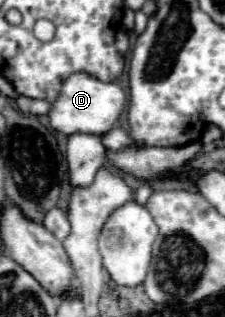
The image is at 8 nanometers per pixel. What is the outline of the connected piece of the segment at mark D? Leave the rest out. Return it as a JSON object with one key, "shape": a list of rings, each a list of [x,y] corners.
{"shape":[[[73,73],[63,81],[61,91],[57,99],[51,103],[47,117],[49,125],[63,135],[73,135],[77,131],[99,135],[107,133],[117,125],[123,107],[125,107],[125,93],[117,83],[105,83],[89,73]]]}

